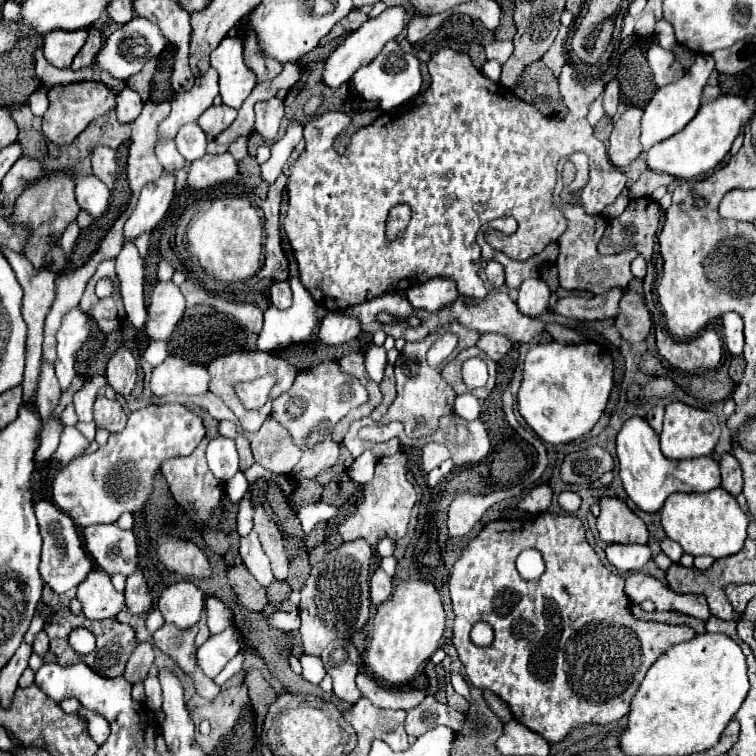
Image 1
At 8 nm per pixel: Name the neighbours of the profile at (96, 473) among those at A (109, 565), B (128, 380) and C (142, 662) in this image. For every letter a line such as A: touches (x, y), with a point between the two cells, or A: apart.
A: touches (97, 524)
B: apart
C: apart

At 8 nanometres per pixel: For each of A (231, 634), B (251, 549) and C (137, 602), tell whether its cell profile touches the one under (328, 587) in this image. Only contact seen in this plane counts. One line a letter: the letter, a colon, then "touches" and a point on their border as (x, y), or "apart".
A: apart
B: apart
C: apart

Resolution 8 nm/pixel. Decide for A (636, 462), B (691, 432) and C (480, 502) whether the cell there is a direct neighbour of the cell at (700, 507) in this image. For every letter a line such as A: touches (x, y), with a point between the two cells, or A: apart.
A: touches (688, 492)
B: apart
C: apart

